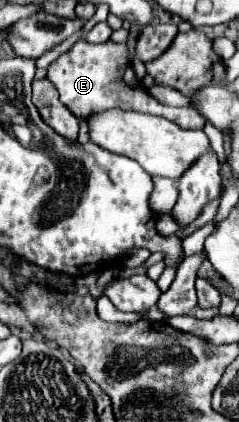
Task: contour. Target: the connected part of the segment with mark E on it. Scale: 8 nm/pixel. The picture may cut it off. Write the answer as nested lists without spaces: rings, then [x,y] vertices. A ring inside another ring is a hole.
[[[78,40],[68,52],[64,52],[58,60],[48,66],[46,78],[56,86],[60,94],[60,102],[76,116],[84,118],[98,110],[108,108],[124,108],[134,112],[144,112],[152,116],[168,118],[184,126],[186,130],[200,130],[204,128],[204,118],[194,108],[172,108],[158,102],[144,84],[138,84],[134,68],[130,64],[130,54],[126,44],[116,44],[112,40],[104,44],[90,44],[86,40]]]

